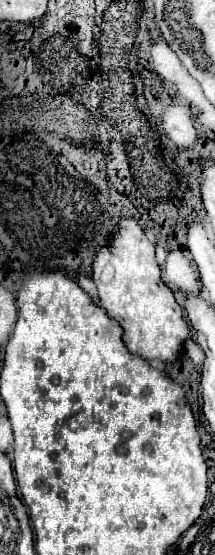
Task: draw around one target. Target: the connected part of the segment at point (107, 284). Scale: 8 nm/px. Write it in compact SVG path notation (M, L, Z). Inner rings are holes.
M122 216L110 242L96 250L92 280L98 288L102 308L124 328L124 342L130 352L136 352L146 360L160 358L166 364L178 358L186 338L190 338L190 326L186 324L172 290L162 282L154 244L146 238L136 218Z

